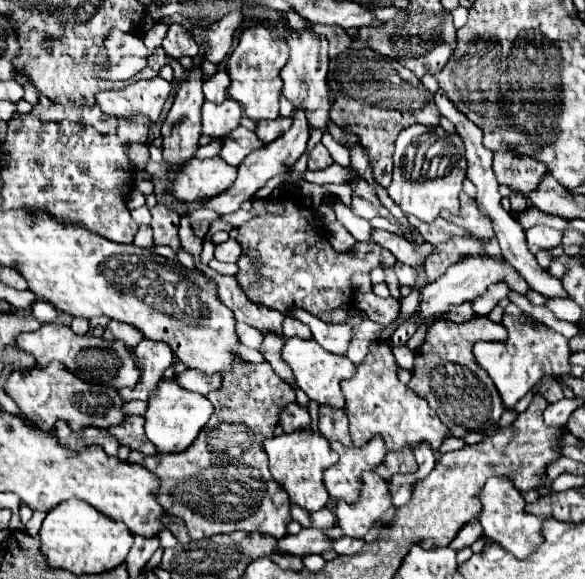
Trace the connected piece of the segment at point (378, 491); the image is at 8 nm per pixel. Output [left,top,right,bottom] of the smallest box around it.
[335,473,391,539]

